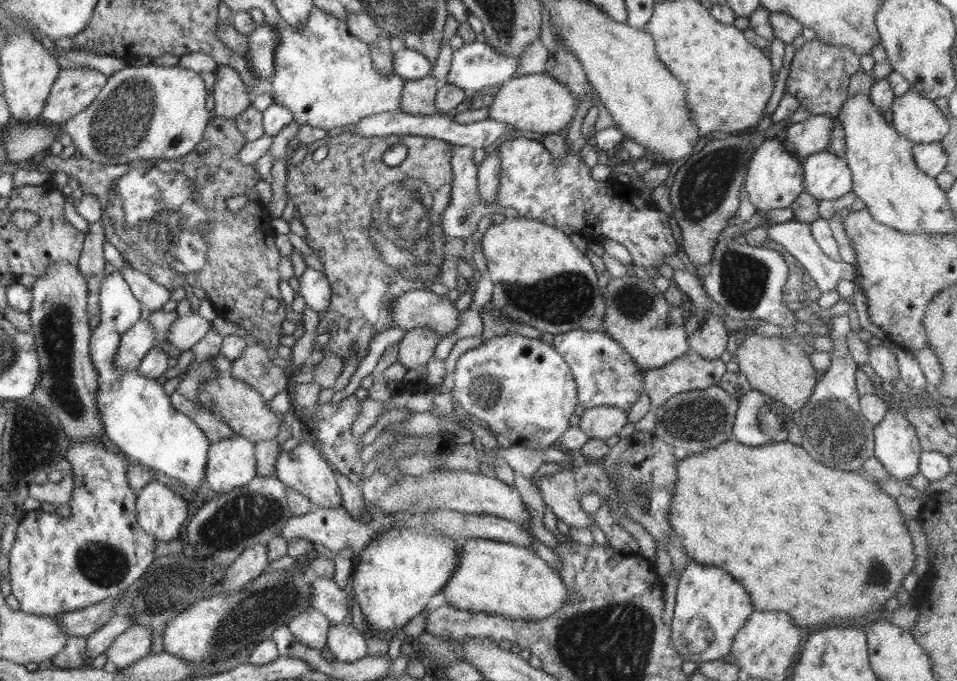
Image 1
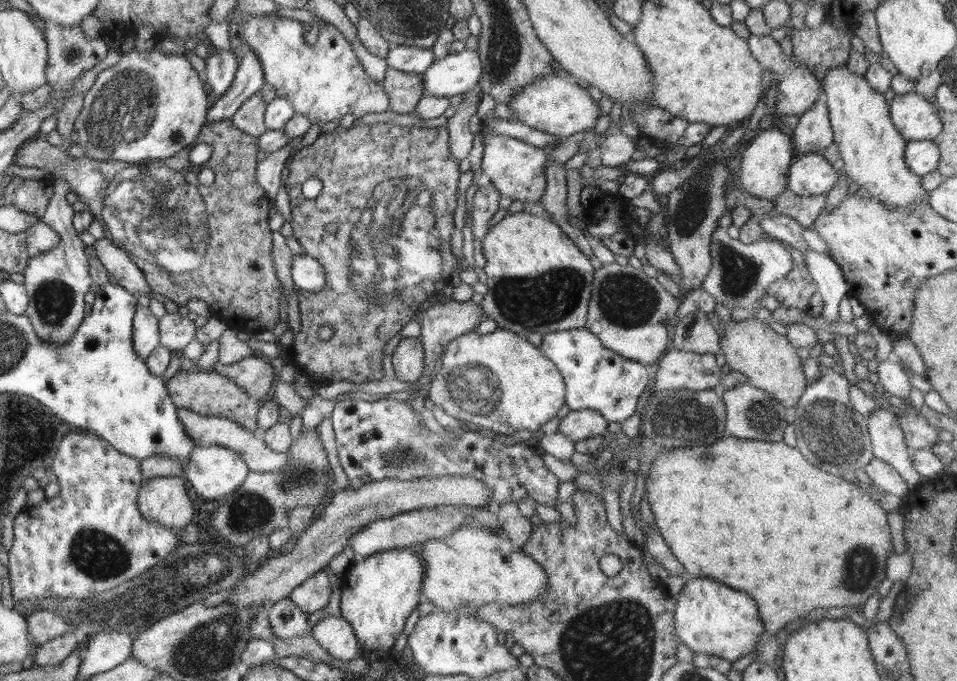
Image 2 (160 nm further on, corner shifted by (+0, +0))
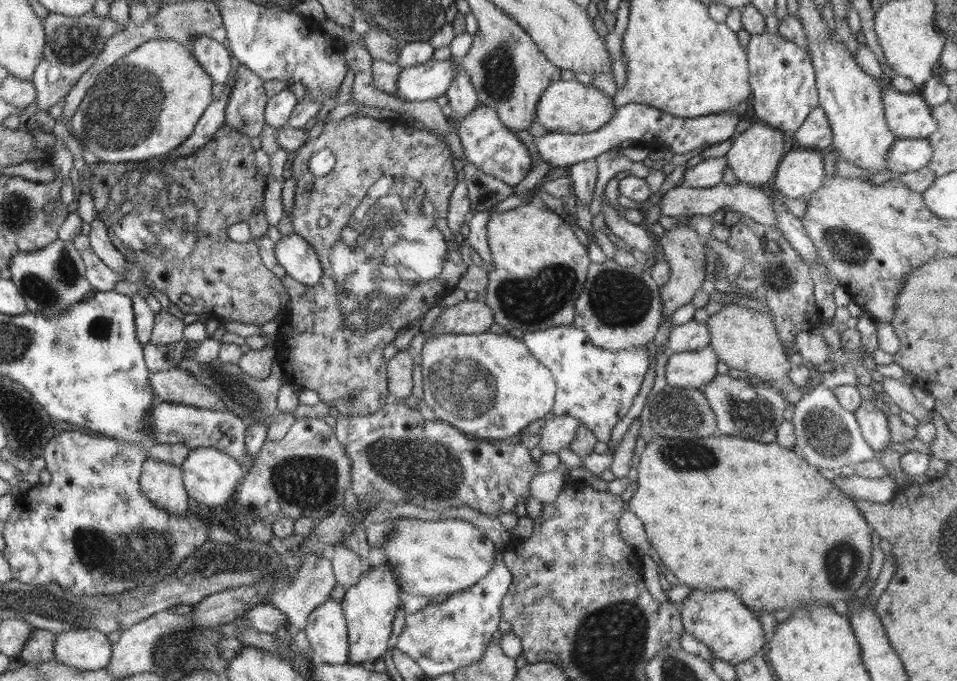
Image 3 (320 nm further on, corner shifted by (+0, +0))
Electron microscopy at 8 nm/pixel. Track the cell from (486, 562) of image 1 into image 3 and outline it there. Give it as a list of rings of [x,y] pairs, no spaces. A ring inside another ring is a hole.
[[[428,516],[391,518],[396,525],[394,536],[384,543],[384,563],[390,563],[397,575],[402,595],[454,595],[462,592],[492,572],[497,550],[492,540],[466,520],[433,520]]]

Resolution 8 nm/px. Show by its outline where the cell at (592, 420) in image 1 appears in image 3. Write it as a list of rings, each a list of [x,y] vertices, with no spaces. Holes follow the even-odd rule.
[[[557,415],[546,421],[539,433],[540,448],[546,454],[557,454],[560,448],[569,446],[580,425],[583,422],[573,416]]]

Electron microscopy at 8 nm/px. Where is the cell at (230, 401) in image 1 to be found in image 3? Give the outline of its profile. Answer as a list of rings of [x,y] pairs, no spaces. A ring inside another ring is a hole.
[[[183,369],[149,371],[149,383],[160,402],[182,403],[191,407],[229,411],[215,392]]]

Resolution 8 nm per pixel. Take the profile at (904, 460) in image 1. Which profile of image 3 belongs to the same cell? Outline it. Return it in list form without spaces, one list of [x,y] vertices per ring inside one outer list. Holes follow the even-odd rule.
[[[863,402],[854,413],[862,436],[875,452],[892,443],[887,415],[872,402]]]

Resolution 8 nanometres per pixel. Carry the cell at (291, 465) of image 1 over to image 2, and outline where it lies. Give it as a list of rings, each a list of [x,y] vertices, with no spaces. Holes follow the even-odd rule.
[[[179,408],[177,413],[180,422],[185,426],[188,436],[191,436],[196,447],[220,445],[231,448],[234,452],[239,452],[239,456],[247,464],[249,471],[276,472],[287,467],[289,463],[289,454],[287,452],[274,452],[266,446],[261,435],[246,430],[241,424],[233,420],[215,416],[202,416],[197,412],[185,408]]]

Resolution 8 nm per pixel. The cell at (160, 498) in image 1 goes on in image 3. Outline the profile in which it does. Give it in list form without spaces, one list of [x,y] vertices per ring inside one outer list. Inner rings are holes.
[[[150,456],[146,457],[141,470],[140,488],[146,500],[156,508],[162,508],[172,516],[182,516],[188,512],[189,497],[184,487],[181,467],[157,461]]]

